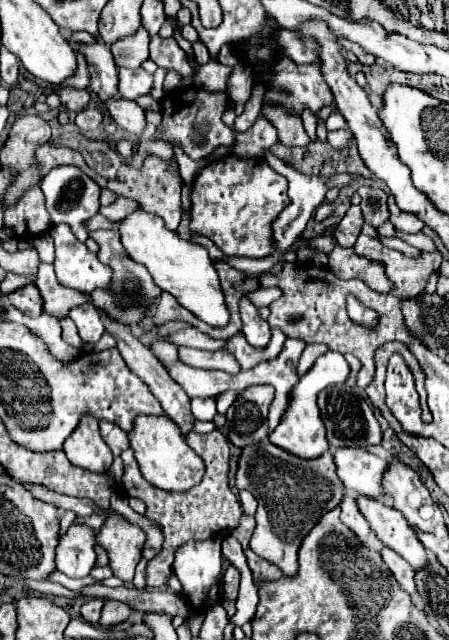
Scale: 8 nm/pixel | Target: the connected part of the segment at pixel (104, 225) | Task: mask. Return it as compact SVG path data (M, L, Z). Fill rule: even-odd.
M95 215L93 219L85 221L85 227L87 227L87 231L91 233L91 231L95 231L95 229L117 229L117 223L111 223L111 221L105 219L103 215Z

